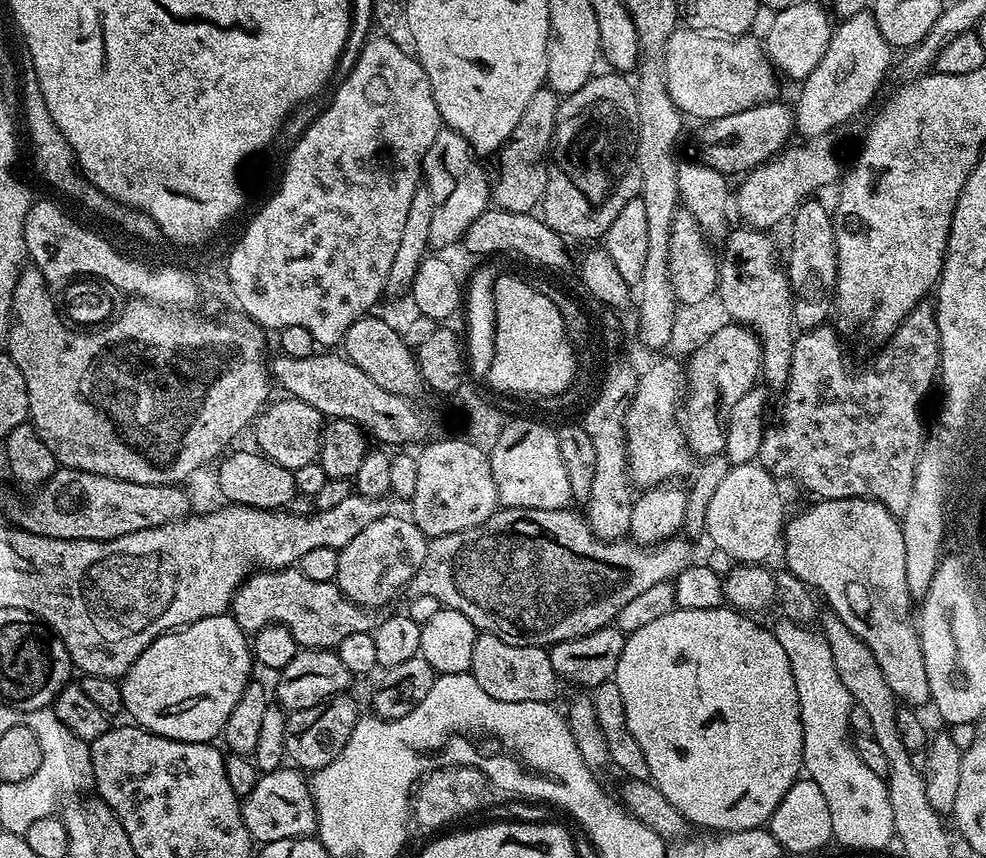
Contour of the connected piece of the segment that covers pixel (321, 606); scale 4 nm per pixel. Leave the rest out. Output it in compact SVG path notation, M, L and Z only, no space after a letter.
M299 567L257 570L241 584L232 600L230 615L246 634L255 634L267 624L281 624L290 630L301 649L335 650L349 634L372 632L378 623L373 609L355 604L342 594L334 582L314 582L306 578Z

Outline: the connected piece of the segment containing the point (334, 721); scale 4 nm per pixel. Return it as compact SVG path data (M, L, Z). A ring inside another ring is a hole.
M348 694L332 696L318 702L318 706L306 706L306 710L287 713L284 754L297 769L315 774L342 754L342 746L350 742L350 734L354 734L356 721L362 715L350 697Z

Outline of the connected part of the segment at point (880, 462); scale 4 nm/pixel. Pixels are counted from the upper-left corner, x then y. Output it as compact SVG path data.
M921 302L917 305L915 310L896 327L896 333L877 351L881 352L865 368L860 368L857 372L851 372L844 365L844 348L840 345L840 339L842 339L841 333L832 326L809 328L801 331L793 339L788 385L782 390L784 401L780 404L780 425L777 428L765 427L758 463L777 481L784 482L784 479L789 476L790 479L797 480L806 491L813 492L813 497L821 500L845 500L857 496L863 500L876 500L882 506L886 506L886 510L890 510L893 514L903 514L910 502L910 490L914 486L914 470L918 462L920 445L924 443L926 435L925 425L920 425L920 407L924 404L924 395L931 390L932 384L934 388L937 383L940 371L940 339L938 338L938 322L933 305L928 302Z

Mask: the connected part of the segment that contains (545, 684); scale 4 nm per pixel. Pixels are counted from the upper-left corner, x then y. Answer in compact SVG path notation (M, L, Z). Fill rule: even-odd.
M477 631L470 666L474 682L478 682L490 698L498 698L498 702L549 702L558 685L554 666L550 666L548 648L510 646L510 642L502 642L502 638L489 632Z

